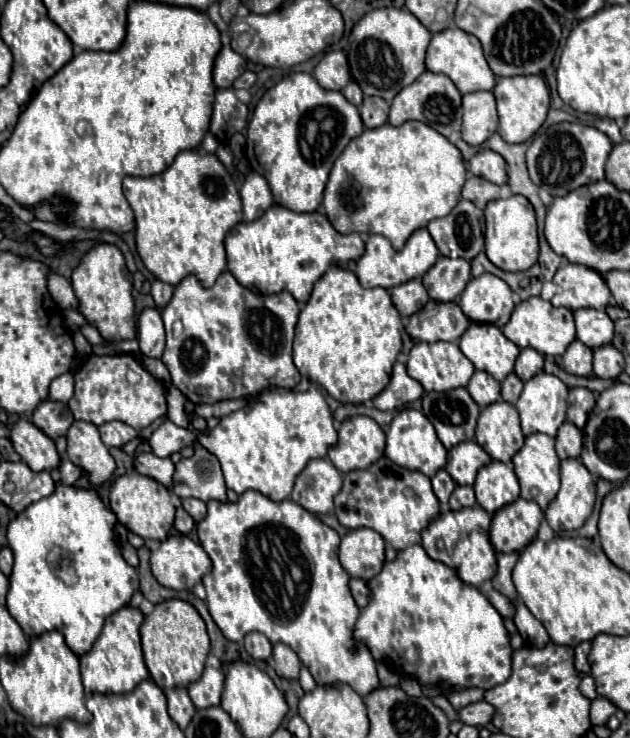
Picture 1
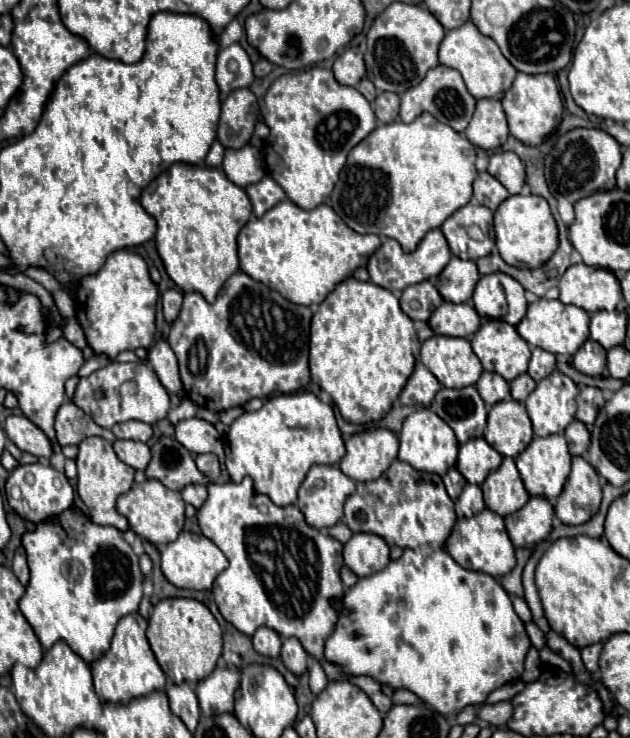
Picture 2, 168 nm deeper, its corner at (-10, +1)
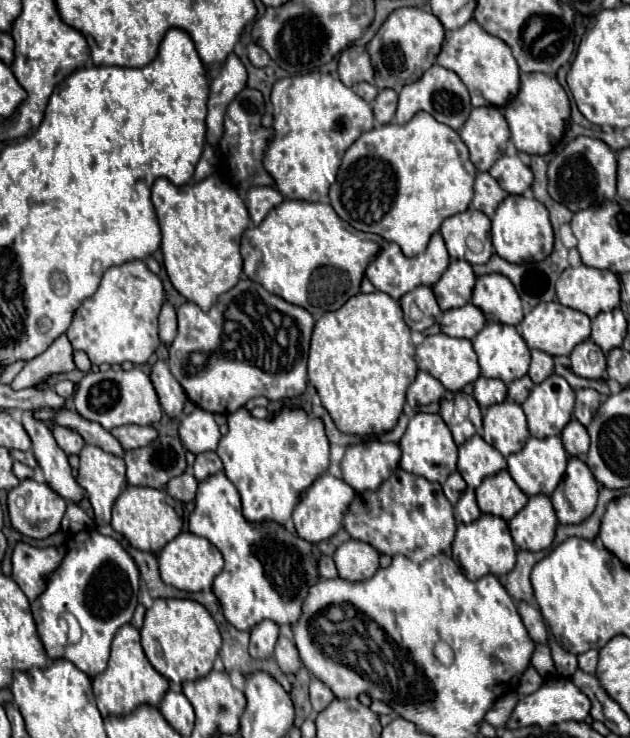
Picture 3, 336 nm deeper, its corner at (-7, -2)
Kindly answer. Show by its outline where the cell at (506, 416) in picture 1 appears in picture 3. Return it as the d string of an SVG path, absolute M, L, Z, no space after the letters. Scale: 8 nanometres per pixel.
M505 400L487 408L483 416L483 440L495 446L503 456L519 452L527 438L527 420L517 402Z

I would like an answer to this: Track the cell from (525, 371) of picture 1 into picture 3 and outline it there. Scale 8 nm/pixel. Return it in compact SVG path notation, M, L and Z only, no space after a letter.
M531 350L531 366L529 366L529 378L535 384L541 384L547 376L553 374L553 356L541 350Z

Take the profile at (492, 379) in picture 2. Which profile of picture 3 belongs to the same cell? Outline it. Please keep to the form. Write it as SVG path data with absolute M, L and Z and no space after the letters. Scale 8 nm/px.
M479 376L473 384L473 396L479 402L479 406L485 410L491 404L499 404L507 400L507 384L497 378Z

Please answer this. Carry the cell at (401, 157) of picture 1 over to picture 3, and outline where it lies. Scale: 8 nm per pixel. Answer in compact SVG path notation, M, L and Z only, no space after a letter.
M417 112L407 124L385 124L363 132L343 156L337 180L331 184L331 206L355 230L379 234L387 242L399 244L405 256L425 252L429 238L439 230L441 222L449 216L465 212L473 198L475 166L469 160L469 150L459 134L447 124L439 124L431 114Z

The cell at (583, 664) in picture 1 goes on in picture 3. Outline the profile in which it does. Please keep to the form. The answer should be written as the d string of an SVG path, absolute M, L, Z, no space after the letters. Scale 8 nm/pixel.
M589 650L579 654L579 668L587 674L595 674L597 668L597 650Z

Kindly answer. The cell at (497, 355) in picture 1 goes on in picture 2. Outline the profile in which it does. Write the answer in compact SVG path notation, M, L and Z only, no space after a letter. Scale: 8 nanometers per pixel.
M484 321L470 343L482 367L502 375L508 383L528 369L530 347L506 321Z

